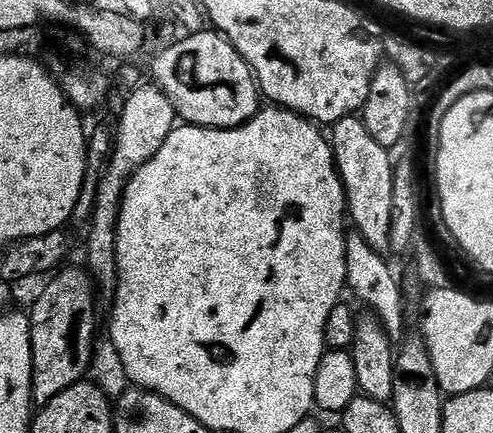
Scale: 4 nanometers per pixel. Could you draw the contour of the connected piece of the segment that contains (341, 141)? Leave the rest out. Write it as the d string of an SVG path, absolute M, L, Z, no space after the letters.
M360 115L345 116L331 125L333 161L345 187L347 216L352 227L366 240L371 249L385 254L391 249L391 198L394 157L390 149L384 148L364 126Z

